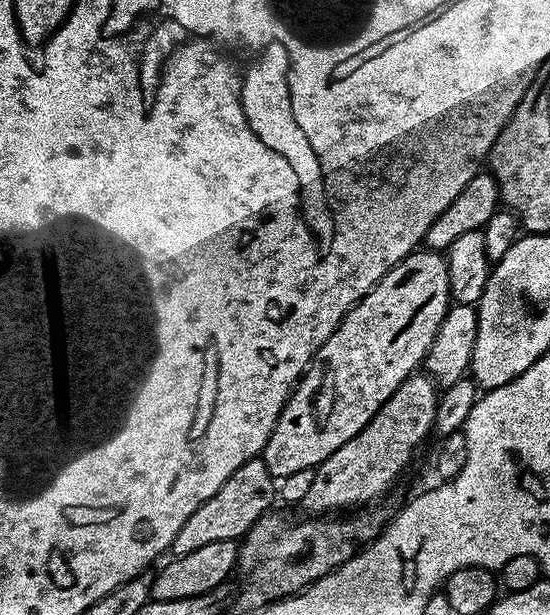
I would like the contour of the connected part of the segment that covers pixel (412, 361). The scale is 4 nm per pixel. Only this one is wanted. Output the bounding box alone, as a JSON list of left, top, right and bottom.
[261,250,450,478]

